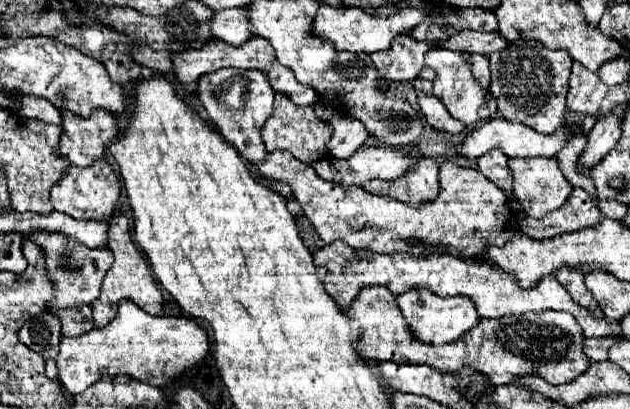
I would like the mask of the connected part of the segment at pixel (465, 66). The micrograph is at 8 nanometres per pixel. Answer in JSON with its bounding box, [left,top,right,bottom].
[425,49,497,125]

